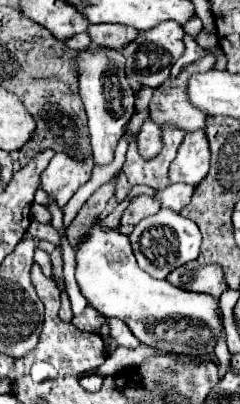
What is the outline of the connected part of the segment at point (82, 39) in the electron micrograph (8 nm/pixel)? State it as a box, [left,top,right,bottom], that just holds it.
[66,32,90,50]

